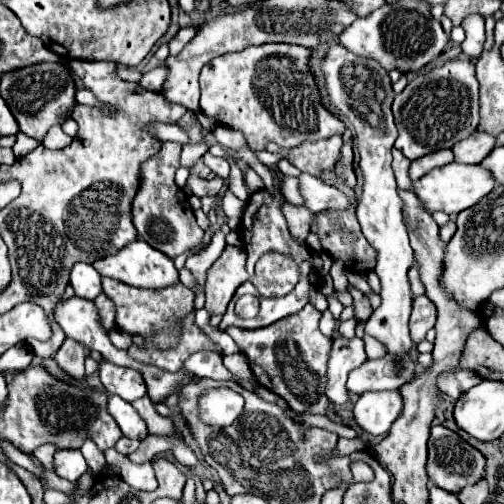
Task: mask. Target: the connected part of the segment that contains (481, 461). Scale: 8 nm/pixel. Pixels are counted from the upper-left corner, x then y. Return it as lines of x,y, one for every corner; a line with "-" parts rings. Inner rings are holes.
437,425
437,427
431,427
427,473
437,487
451,493
459,493
463,487
477,483
485,475
485,457
467,441
463,441
455,431

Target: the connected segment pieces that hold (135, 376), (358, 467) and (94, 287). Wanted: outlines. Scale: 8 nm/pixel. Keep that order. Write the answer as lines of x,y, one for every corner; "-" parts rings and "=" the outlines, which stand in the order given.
103,361
99,365
99,377
109,395
119,395
125,401
135,401
147,393
143,375
135,369
125,369
=
353,461
351,463
351,483
357,483
357,481
371,481
373,479
373,469
363,463
363,461
=
75,263
75,267
71,269
71,287
75,289
77,297
93,301
101,293
101,277
93,269
93,265

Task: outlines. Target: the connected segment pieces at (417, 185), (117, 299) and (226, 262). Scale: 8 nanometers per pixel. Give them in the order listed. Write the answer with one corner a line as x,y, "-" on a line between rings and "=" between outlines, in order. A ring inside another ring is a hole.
449,163
445,167
437,167
413,183
413,191
415,191
415,195
419,195
423,207
427,207
427,211
431,211
431,213
443,211
453,217
457,213
461,213
463,209
469,209
475,203
479,203
485,195
489,195
493,191
493,187
495,187
495,179
489,171
485,171
479,165
461,165
461,163
=
103,279
103,293
115,303
115,321
119,329
145,339
155,339
159,347
173,347
179,343
179,323
193,311
193,291
181,283
161,291
151,291
135,289
115,279
-
171,323
175,323
175,327
171,327
=
227,245
223,255
211,265
205,283
205,309
209,315
223,315
235,289
247,281
245,251

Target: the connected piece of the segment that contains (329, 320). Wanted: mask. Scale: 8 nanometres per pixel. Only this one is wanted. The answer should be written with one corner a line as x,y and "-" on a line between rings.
329,309
321,313
321,325
319,325
319,329
321,329
323,335
333,337
333,333
335,333
335,319
333,319
333,315
329,313

